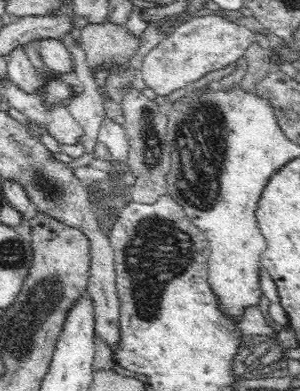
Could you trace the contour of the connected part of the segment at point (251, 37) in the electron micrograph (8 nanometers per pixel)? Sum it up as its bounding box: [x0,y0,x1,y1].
[139,16,256,96]

